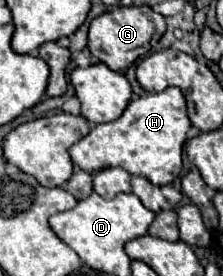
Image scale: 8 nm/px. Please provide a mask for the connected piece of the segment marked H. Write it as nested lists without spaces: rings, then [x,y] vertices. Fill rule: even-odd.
[[[168,88],[158,94],[144,94],[132,100],[124,114],[106,124],[98,124],[70,148],[74,166],[96,174],[98,170],[120,166],[136,176],[146,176],[154,186],[170,184],[182,170],[182,146],[186,132],[190,130],[190,118],[186,112],[186,96],[180,88]]]

